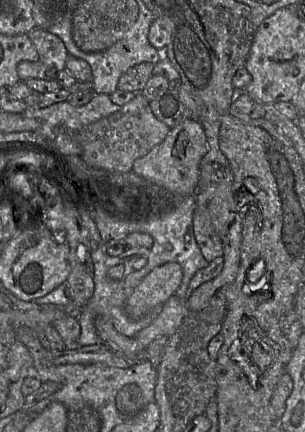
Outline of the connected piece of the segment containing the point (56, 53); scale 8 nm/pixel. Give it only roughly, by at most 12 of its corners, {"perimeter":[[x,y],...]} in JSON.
{"perimeter":[[41,28],[28,34],[37,61],[17,65],[19,79],[54,80],[67,49]]}

